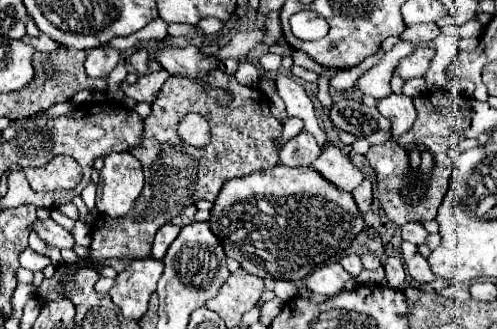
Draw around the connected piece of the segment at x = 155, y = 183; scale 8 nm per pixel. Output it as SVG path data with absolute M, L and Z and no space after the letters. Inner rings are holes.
M214 69L210 75L208 75L208 85L214 87L214 89L224 89L230 93L230 103L228 105L222 105L218 103L216 99L208 97L202 87L194 81L188 81L184 77L170 77L158 99L152 103L152 115L144 121L144 137L142 137L142 143L136 147L136 149L130 149L130 153L142 161L142 167L144 167L144 191L142 195L138 197L136 201L136 209L122 217L122 219L110 219L108 215L102 215L96 219L96 225L94 225L94 233L92 233L92 255L90 259L92 261L100 261L100 259L106 259L106 257L134 257L134 259L144 259L144 257L150 257L150 249L152 249L152 241L154 241L154 235L156 231L164 225L164 223L170 223L172 217L176 217L184 207L188 205L194 205L196 201L200 199L206 199L206 201L216 201L224 181L230 181L230 179L236 179L236 177L248 177L248 173L256 173L256 171L264 171L264 169L270 169L274 165L278 165L278 151L272 147L272 141L280 135L282 131L282 125L276 121L276 117L270 113L270 105L268 105L268 97L264 93L260 93L256 87L244 87L240 85L234 75L228 75L220 69ZM192 111L198 111L200 115L208 117L210 125L212 125L212 141L210 145L202 147L202 149L194 149L194 147L188 147L184 143L180 143L178 135L176 135L176 123L186 115L186 113L192 113Z

